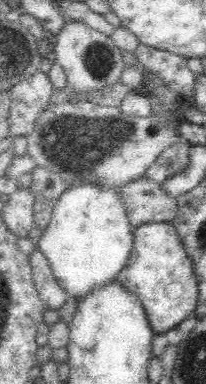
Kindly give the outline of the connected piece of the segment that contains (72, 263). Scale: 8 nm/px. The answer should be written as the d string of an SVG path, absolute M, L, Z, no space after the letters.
M93 184L67 188L54 206L42 240L38 240L38 249L47 258L56 283L77 304L113 284L130 256L133 228L115 190Z

